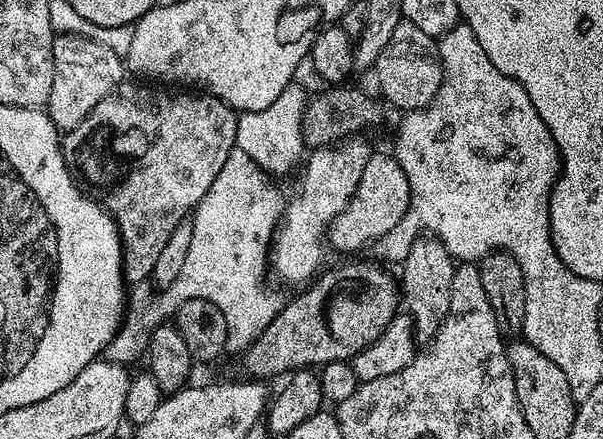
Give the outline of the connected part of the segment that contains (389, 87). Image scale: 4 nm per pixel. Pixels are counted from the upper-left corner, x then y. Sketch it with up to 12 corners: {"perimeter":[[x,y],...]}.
{"perimeter":[[403,21],[375,66],[380,98],[429,106],[443,74],[438,40]]}

